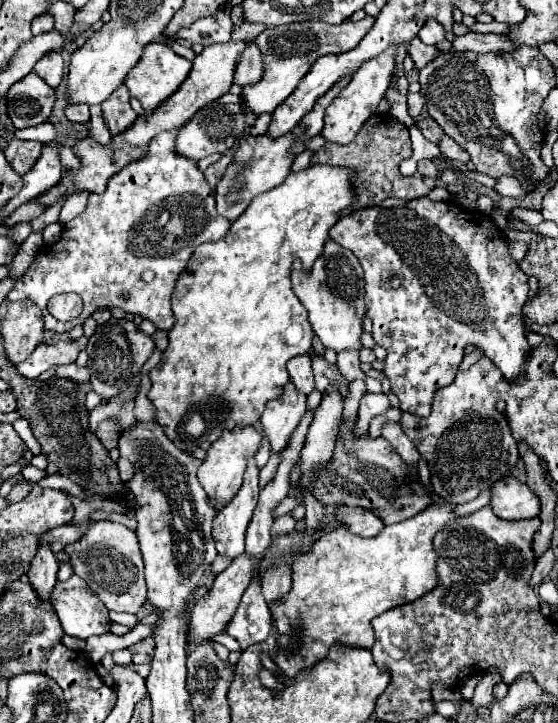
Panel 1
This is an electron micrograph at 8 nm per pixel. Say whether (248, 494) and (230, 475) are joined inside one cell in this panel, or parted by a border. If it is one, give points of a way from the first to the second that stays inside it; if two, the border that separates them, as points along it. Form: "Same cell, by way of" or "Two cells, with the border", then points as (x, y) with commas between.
Two cells, with the border (215, 513), (218, 513), (236, 496), (243, 484), (243, 475), (245, 474), (248, 460), (254, 457)

